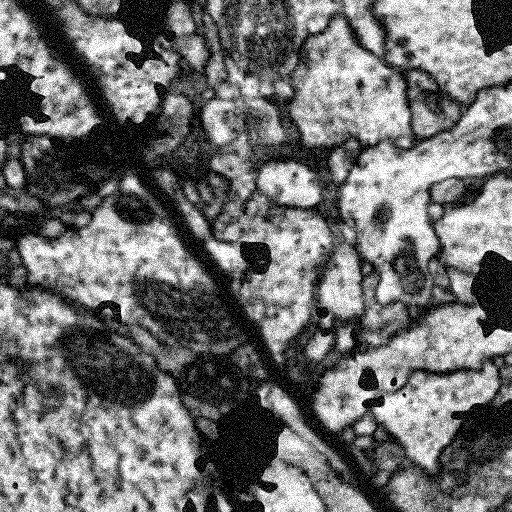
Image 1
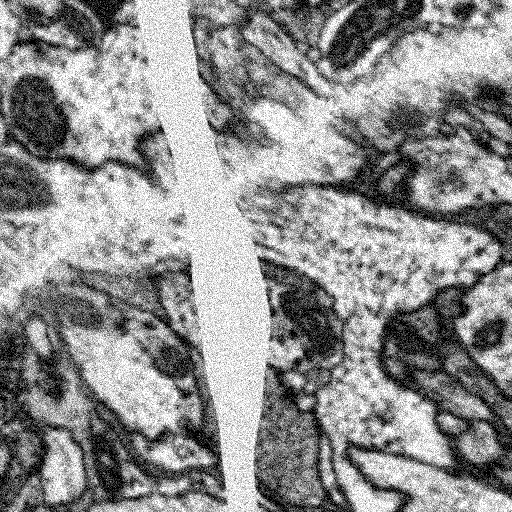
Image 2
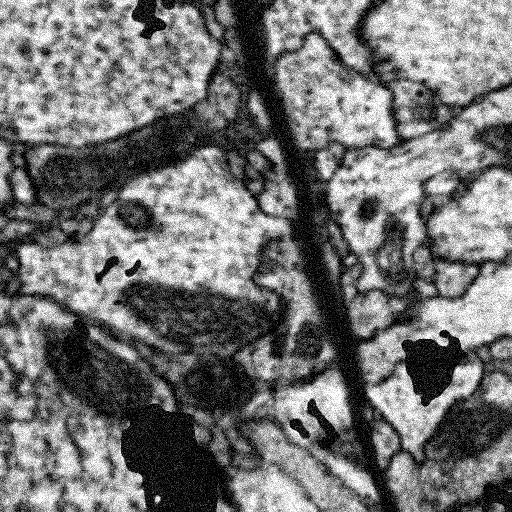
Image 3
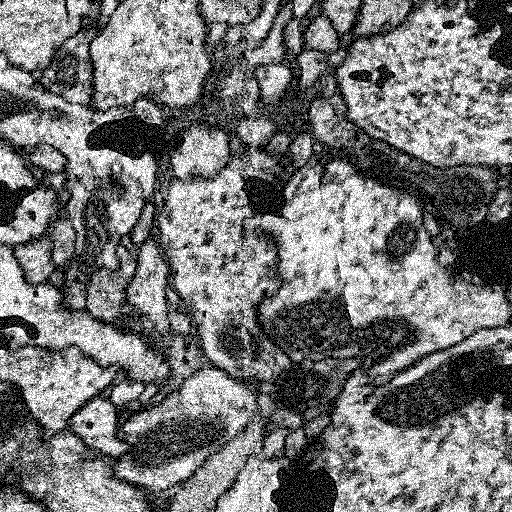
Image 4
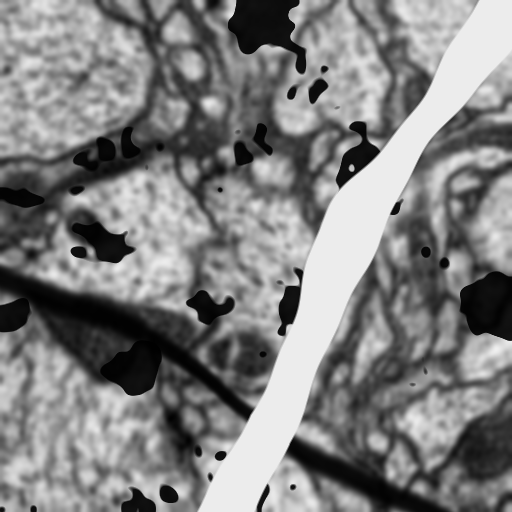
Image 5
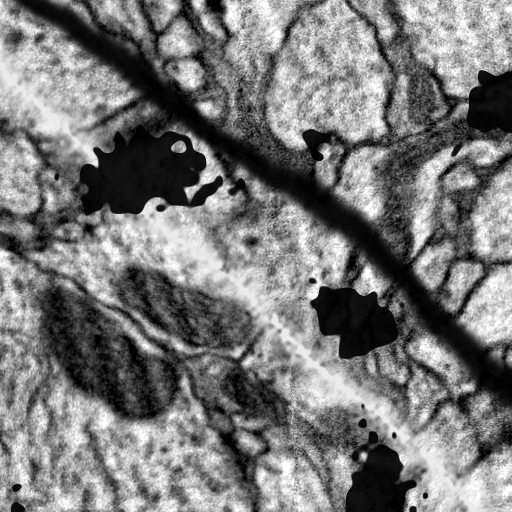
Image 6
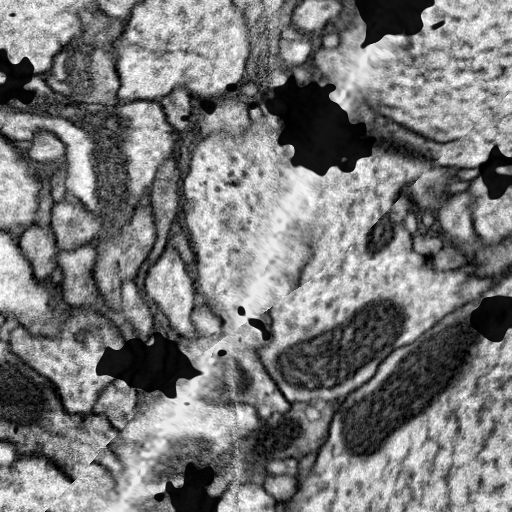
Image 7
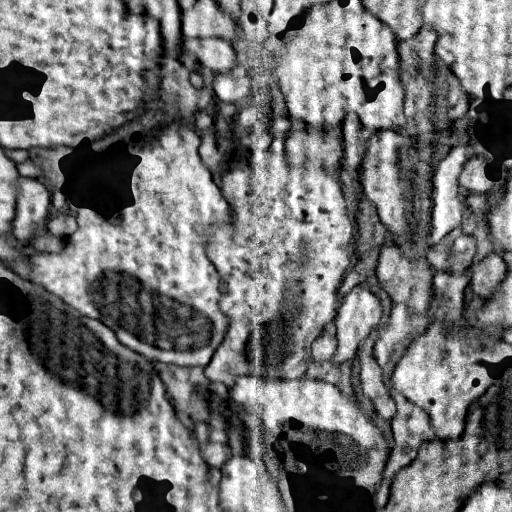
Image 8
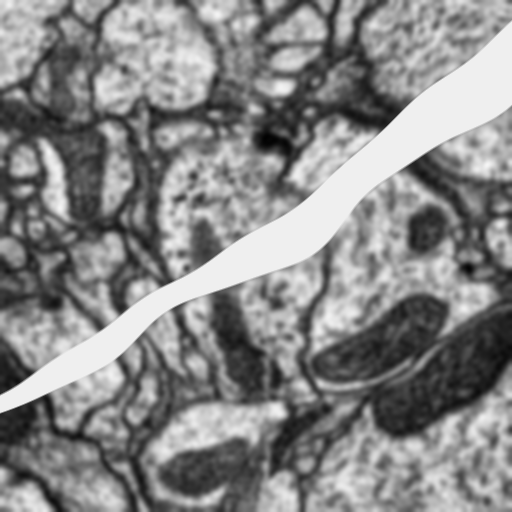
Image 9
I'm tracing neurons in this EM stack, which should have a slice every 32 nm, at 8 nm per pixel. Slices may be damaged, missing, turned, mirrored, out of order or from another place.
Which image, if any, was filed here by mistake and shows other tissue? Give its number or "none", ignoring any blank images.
2

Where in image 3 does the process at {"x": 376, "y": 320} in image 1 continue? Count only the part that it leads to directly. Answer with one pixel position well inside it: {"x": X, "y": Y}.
{"x": 366, "y": 314}

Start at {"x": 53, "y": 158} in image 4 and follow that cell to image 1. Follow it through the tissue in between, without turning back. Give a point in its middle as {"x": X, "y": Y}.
{"x": 449, "y": 191}

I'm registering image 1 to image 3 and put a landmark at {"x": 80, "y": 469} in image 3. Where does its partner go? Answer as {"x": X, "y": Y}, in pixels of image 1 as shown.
{"x": 86, "y": 456}

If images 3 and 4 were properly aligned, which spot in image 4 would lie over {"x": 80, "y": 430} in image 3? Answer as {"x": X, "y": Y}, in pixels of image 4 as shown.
{"x": 469, "y": 427}

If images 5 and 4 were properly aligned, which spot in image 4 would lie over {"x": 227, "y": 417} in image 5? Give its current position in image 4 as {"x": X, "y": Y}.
{"x": 268, "y": 439}

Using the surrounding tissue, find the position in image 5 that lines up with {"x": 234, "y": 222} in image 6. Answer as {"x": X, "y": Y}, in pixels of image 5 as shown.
{"x": 204, "y": 245}

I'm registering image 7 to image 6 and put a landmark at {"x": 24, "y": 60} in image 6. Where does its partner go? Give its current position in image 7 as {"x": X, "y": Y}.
{"x": 511, "y": 84}

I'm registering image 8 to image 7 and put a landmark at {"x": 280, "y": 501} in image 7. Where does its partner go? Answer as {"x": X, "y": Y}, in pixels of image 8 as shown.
{"x": 215, "y": 468}

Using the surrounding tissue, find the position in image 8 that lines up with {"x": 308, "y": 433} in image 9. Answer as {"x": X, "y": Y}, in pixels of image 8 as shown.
{"x": 213, "y": 419}

